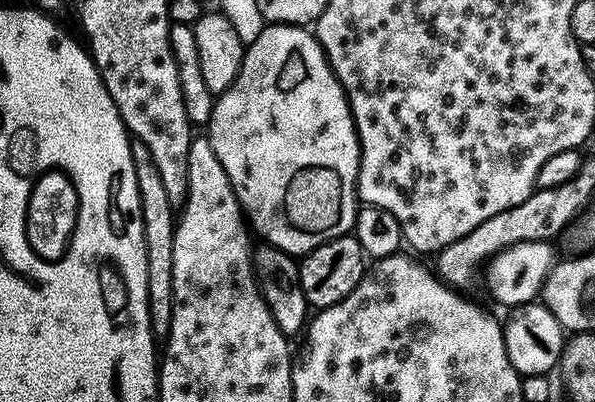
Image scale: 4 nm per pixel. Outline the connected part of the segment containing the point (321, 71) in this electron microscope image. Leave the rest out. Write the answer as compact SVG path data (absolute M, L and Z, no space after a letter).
M270 23L255 38L255 42L247 45L245 57L241 63L239 74L235 82L226 92L216 97L213 105L213 113L207 125L207 135L219 162L223 162L223 170L227 170L227 178L231 178L231 186L235 190L237 200L251 225L252 231L257 232L269 244L274 244L278 253L300 258L306 252L315 250L323 242L331 238L339 238L354 231L359 211L357 198L357 171L361 165L361 147L357 137L357 127L353 121L353 115L349 109L349 99L345 96L343 86L339 78L333 73L329 65L329 59L325 57L325 51L321 43L317 41L316 35L308 27L296 24Z

